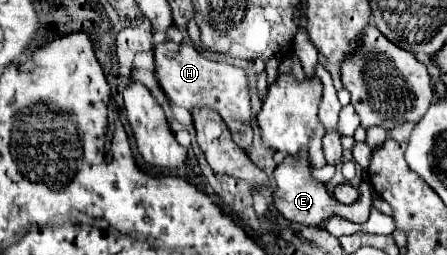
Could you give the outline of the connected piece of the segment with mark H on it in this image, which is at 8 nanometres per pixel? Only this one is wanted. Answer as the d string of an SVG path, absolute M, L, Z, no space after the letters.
M172 41L161 42L154 46L154 56L155 74L167 98L189 112L193 108L205 108L205 106L215 110L231 130L233 142L241 150L249 152L253 142L253 130L251 130L251 102L249 102L247 72L231 62L207 60L201 52L195 50L193 44L183 44L183 42L181 44Z

